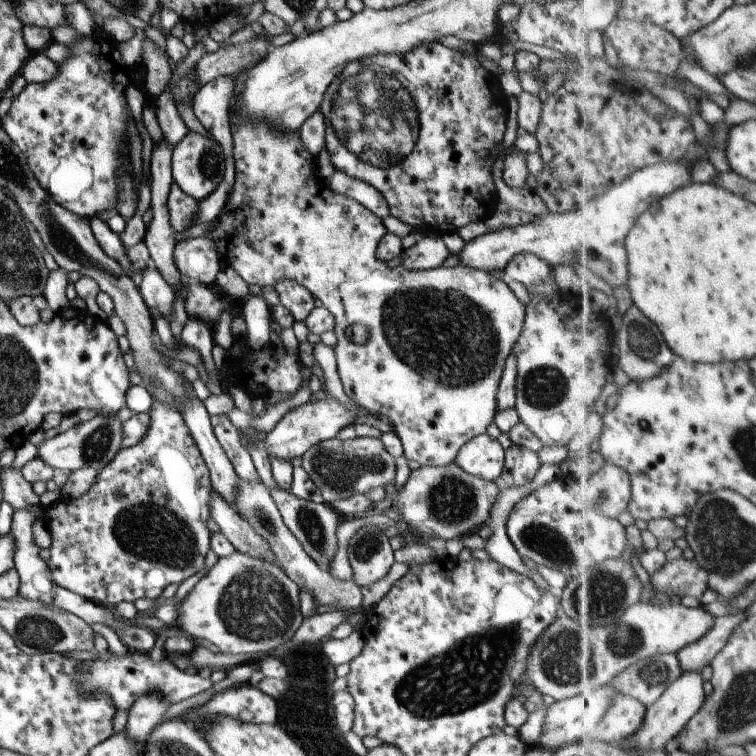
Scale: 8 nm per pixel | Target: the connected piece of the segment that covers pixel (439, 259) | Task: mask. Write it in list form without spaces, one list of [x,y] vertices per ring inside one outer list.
[[[441,236],[418,237],[418,242],[404,252],[401,267],[406,270],[425,271],[442,267],[442,262],[451,256]]]

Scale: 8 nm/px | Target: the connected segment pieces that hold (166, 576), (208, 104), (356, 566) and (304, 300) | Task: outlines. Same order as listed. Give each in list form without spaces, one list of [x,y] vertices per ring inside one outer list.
[[[154,399],[152,407],[149,409],[149,418],[149,428],[142,441],[135,446],[122,448],[112,462],[97,472],[97,480],[92,483],[92,488],[80,497],[62,499],[56,505],[44,509],[45,521],[52,537],[52,545],[49,547],[50,560],[47,561],[52,581],[57,586],[67,589],[92,603],[100,602],[100,604],[116,605],[117,603],[134,603],[141,598],[155,600],[162,595],[167,586],[173,583],[180,585],[198,571],[202,571],[205,566],[212,534],[207,528],[207,521],[211,518],[209,503],[213,491],[208,468],[178,411],[164,402]]]
[[[219,75],[211,82],[201,86],[191,105],[196,118],[223,149],[225,158],[233,158],[231,101],[234,96],[233,78]]]
[[[382,526],[362,527],[348,541],[348,558],[353,582],[365,587],[382,579],[395,563],[394,550]]]
[[[280,280],[276,294],[295,321],[305,321],[314,308],[314,296],[304,286],[293,280]]]

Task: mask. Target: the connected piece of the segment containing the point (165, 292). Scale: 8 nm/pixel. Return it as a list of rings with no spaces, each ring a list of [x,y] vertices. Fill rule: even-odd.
[[[153,265],[146,268],[140,276],[142,280],[138,286],[146,306],[171,320],[175,294],[169,287],[170,284]]]

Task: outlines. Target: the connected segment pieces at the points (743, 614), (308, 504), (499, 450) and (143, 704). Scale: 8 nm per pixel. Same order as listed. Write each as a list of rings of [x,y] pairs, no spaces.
[[[740,611],[735,616],[718,617],[716,628],[708,632],[708,636],[679,652],[683,672],[702,672],[706,666],[712,666],[715,658],[727,648],[736,628],[748,617],[747,611]]]
[[[278,485],[269,490],[287,528],[301,543],[303,550],[313,559],[313,562],[328,572],[330,562],[334,559],[339,548],[337,529],[343,518],[342,515],[334,511],[330,505],[297,498],[290,491],[284,490]]]
[[[481,433],[460,448],[455,464],[467,474],[499,482],[505,466],[505,449],[497,438]]]
[[[157,695],[142,696],[129,711],[125,736],[136,744],[145,744],[150,732],[162,722],[162,716],[169,706]]]

